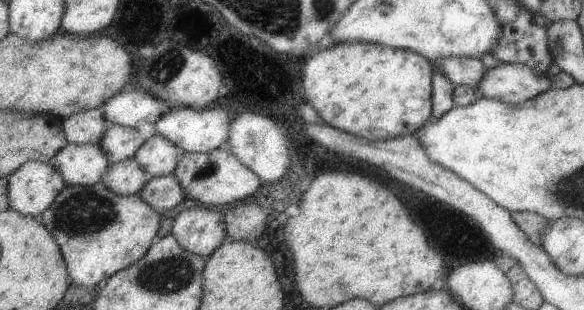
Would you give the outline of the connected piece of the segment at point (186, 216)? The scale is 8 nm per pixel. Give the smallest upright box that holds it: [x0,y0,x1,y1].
[171,208,227,258]

